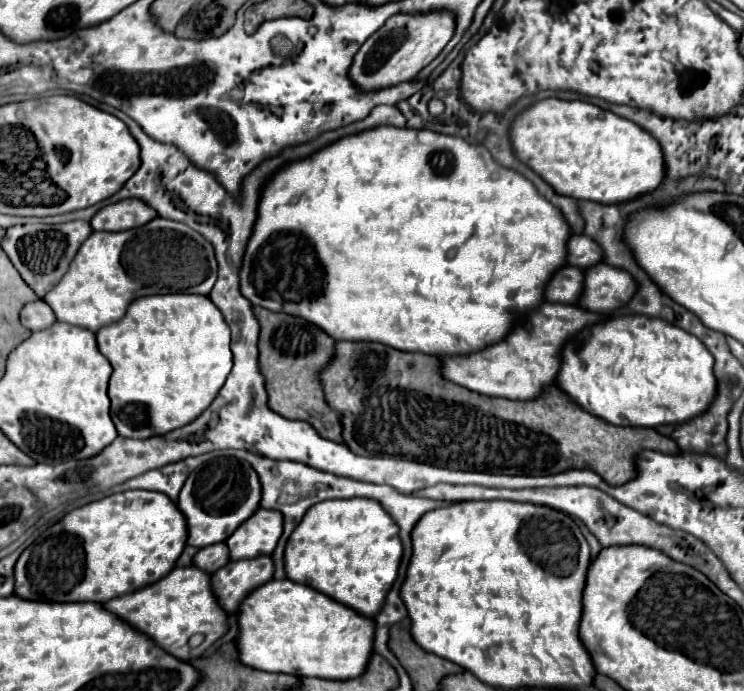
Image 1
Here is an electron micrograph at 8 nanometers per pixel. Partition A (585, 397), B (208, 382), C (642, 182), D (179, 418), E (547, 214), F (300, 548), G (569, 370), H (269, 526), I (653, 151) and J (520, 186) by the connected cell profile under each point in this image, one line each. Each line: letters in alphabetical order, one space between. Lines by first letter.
A G
B D
C I
E J
F
H

